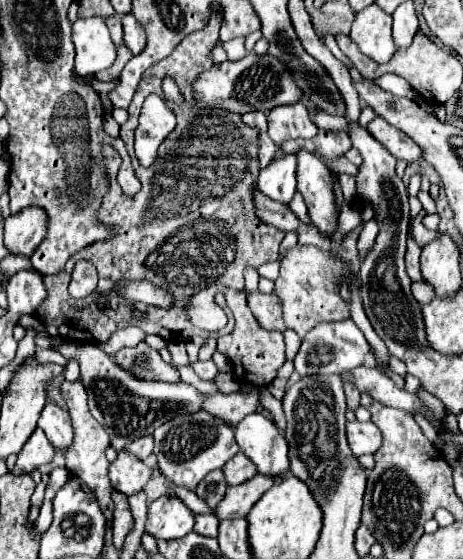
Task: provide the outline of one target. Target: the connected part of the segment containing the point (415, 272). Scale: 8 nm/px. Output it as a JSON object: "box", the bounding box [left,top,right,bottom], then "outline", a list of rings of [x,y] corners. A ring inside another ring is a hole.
{"box":[405,232,423,282],"outline":[[[410,232],[407,236],[407,249],[405,254],[405,266],[409,278],[413,282],[421,282],[423,276],[421,276],[421,268],[419,268],[419,254],[421,254],[421,246],[415,242]]]}

